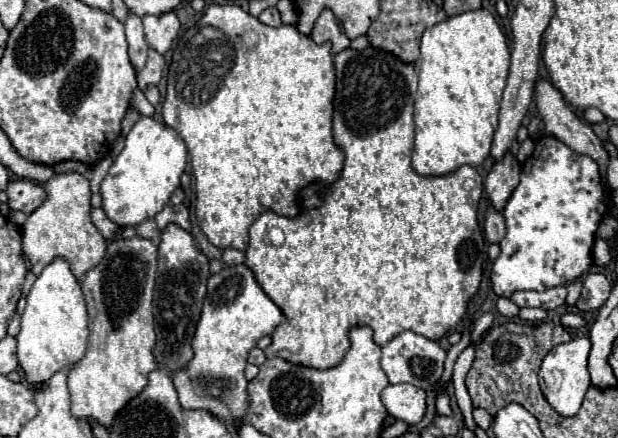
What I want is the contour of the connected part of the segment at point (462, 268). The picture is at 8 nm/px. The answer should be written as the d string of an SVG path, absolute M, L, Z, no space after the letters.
M367 46L365 50L353 50L345 48L339 54L333 56L335 62L335 72L337 72L337 92L335 92L335 112L333 112L333 136L335 144L343 148L345 152L345 162L339 178L333 184L309 184L299 190L301 198L301 212L295 218L285 218L279 216L271 210L263 212L253 226L249 228L249 248L247 248L247 260L245 264L253 270L259 286L267 292L267 296L283 310L287 320L275 328L271 334L273 342L265 350L265 356L281 356L291 362L299 362L303 366L311 368L333 368L341 362L343 354L349 350L349 330L359 324L367 324L375 332L375 342L379 346L385 346L391 338L405 330L413 330L429 340L439 340L445 336L457 322L463 318L467 310L469 298L479 290L481 282L481 260L483 260L483 250L485 242L479 230L479 220L477 220L477 206L483 194L483 178L473 166L461 166L451 174L445 176L421 176L411 168L411 150L413 150L413 100L417 94L417 72L415 66L409 62L403 62L395 54Z

